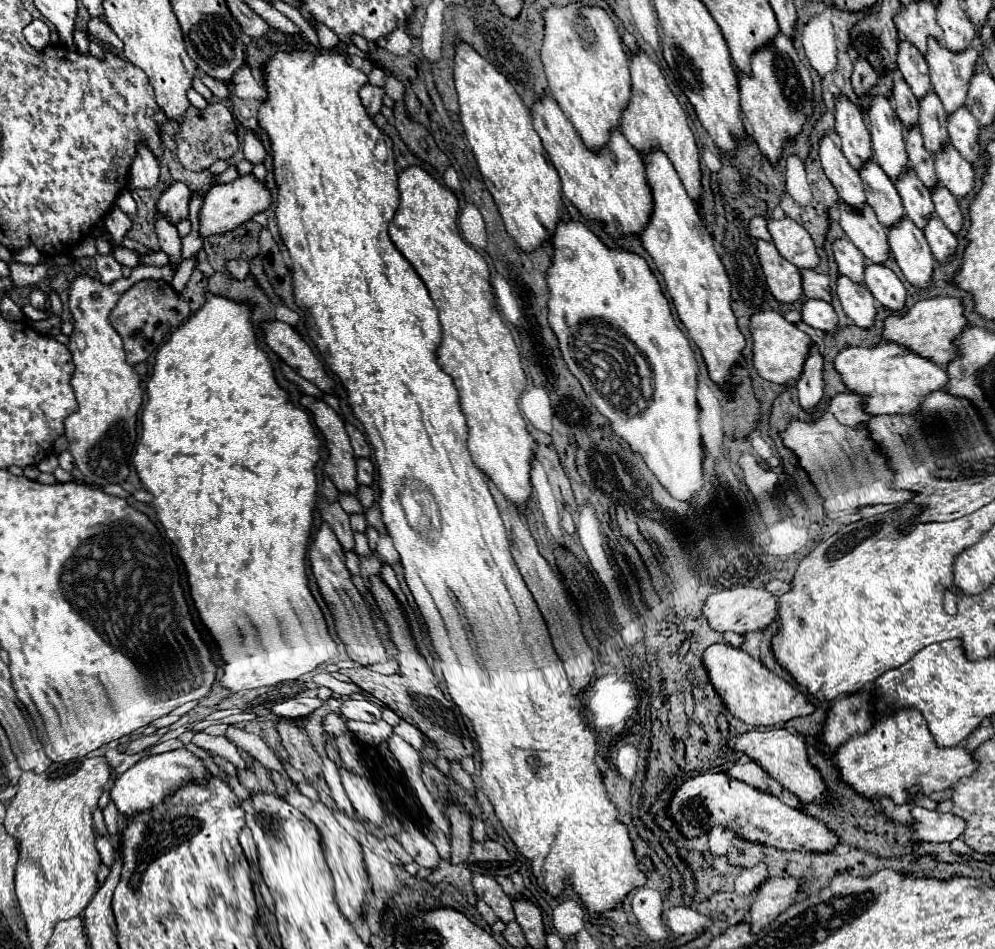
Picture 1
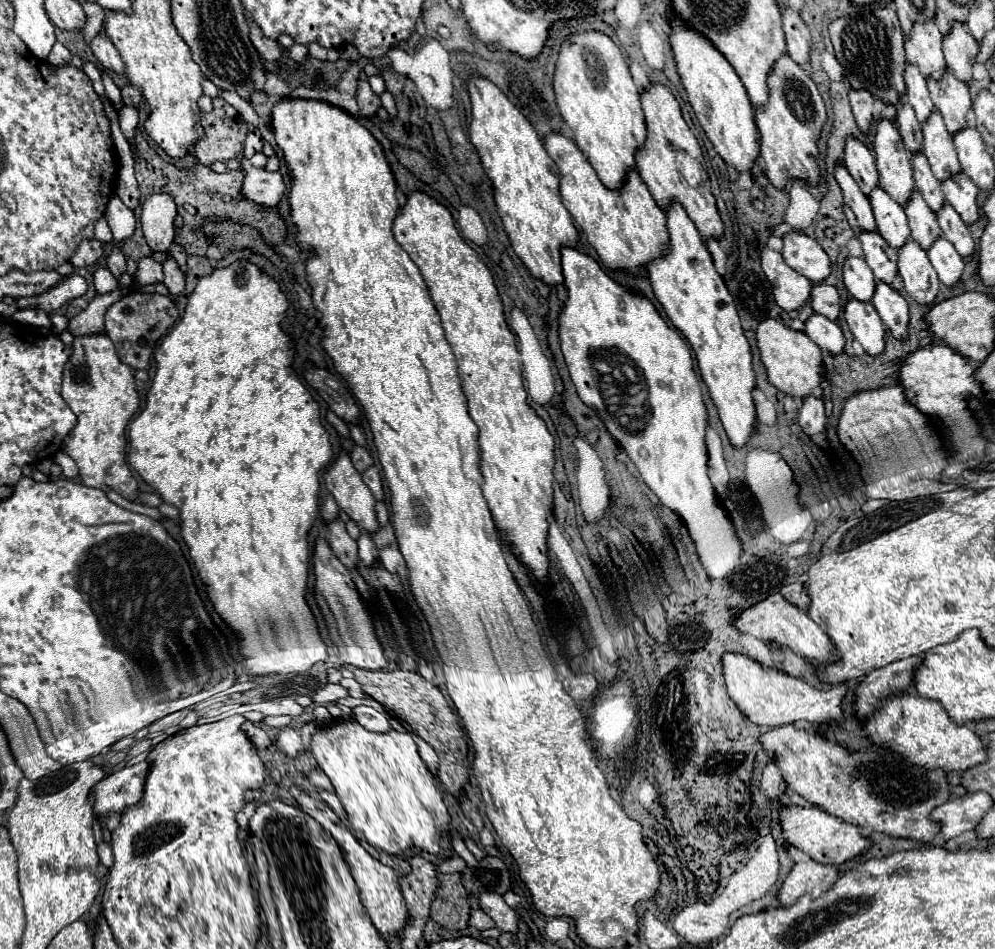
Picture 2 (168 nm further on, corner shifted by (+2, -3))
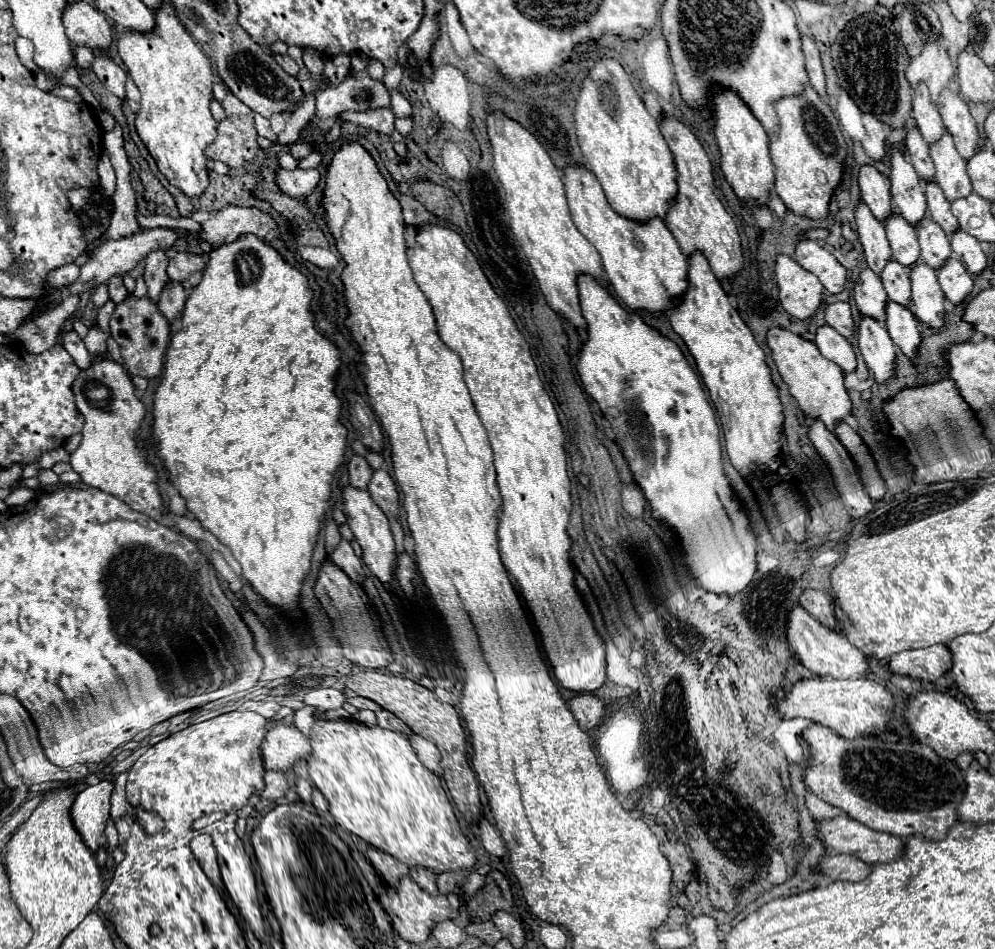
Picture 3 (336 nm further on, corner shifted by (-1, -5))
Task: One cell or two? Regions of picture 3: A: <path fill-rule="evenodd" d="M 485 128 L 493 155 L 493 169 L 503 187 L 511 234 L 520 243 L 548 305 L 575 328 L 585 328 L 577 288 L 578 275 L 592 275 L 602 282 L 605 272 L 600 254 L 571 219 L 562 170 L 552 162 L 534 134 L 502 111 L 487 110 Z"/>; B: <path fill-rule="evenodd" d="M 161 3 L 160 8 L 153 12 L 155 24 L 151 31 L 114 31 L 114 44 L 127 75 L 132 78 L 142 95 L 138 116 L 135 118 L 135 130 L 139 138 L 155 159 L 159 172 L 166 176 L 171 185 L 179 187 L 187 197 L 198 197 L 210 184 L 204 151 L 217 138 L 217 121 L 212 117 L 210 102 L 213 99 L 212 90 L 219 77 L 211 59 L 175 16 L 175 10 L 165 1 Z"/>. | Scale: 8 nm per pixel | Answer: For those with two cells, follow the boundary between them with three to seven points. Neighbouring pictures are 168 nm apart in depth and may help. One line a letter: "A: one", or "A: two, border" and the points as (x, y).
A: one
B: one

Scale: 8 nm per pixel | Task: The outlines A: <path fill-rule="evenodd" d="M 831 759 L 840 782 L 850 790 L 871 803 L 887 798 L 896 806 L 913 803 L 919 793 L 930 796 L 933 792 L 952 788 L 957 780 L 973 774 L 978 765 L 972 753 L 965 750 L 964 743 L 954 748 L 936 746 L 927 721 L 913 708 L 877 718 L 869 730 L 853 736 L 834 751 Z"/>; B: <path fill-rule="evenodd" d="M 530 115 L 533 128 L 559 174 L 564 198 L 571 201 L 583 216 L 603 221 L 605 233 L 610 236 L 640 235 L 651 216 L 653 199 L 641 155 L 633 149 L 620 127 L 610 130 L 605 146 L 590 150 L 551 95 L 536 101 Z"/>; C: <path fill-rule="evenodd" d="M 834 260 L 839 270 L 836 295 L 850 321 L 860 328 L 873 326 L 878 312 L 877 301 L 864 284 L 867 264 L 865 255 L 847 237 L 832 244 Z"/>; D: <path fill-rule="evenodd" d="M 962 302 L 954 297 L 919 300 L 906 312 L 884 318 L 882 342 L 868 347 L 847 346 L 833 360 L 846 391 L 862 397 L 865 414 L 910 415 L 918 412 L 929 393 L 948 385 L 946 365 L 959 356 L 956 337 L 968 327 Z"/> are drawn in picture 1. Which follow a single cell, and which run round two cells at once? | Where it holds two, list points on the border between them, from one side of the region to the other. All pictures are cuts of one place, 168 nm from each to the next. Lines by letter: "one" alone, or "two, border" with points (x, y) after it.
A: one
B: one
C: two, border (839, 275), (846, 275), (854, 281), (863, 283)
D: two, border (882, 341), (896, 343), (945, 367)

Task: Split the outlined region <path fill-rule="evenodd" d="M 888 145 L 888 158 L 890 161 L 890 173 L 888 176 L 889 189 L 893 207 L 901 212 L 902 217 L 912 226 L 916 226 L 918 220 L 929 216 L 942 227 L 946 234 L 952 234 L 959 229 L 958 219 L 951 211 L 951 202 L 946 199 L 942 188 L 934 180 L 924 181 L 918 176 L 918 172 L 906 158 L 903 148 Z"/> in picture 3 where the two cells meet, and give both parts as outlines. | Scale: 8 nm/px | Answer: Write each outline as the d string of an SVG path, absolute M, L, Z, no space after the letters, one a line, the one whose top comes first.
M888 145L888 180L892 204L910 225L916 226L918 220L927 216L925 189L928 181L918 176L918 172L906 158L903 148L892 146Z
M929 180L926 184L925 197L927 202L927 216L942 227L946 234L952 234L959 229L958 219L951 211L951 202L946 199L942 188Z

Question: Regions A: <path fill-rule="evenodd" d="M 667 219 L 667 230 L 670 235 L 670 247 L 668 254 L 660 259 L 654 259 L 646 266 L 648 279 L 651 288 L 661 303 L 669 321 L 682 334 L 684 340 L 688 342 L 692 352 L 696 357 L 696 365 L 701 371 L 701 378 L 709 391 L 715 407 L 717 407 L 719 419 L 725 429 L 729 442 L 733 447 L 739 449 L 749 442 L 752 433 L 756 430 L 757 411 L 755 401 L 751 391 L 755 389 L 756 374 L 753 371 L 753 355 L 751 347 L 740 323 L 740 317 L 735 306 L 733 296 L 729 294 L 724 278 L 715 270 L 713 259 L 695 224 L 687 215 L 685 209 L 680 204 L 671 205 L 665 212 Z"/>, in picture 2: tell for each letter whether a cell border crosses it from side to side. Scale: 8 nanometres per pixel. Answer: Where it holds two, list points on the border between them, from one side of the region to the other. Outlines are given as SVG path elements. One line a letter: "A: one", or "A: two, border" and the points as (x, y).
A: one

